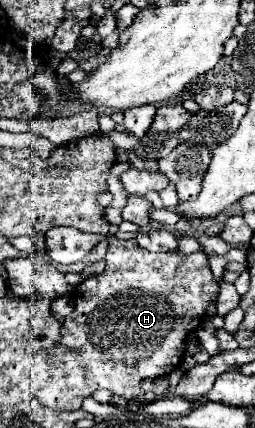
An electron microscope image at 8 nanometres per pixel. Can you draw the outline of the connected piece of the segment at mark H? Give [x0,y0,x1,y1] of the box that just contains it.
[30,234,218,412]

